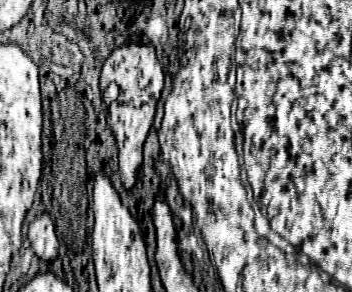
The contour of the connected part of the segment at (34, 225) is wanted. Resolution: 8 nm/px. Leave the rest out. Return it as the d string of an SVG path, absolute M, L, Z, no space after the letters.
M39 214L31 224L29 224L29 242L33 252L43 260L51 262L57 258L59 252L59 240L55 234L55 224L49 214Z

